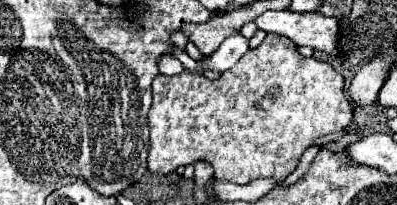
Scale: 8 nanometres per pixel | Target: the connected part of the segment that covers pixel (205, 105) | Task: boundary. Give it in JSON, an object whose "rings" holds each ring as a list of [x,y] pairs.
{"rings":[[[268,34],[256,50],[248,50],[238,64],[218,80],[208,80],[190,70],[178,76],[158,74],[154,84],[150,120],[150,162],[152,174],[168,174],[178,166],[204,160],[214,166],[214,178],[234,184],[248,184],[256,178],[284,180],[298,166],[300,156],[316,138],[344,130],[354,114],[352,102],[344,92],[344,78],[316,58],[302,58],[296,44],[278,34]]]}

